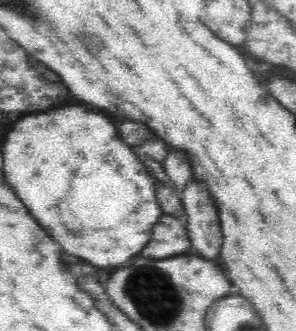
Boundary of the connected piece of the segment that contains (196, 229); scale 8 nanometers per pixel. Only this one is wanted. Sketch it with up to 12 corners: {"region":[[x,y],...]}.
{"region":[[209,185],[179,195],[193,254],[219,256],[223,234]]}

